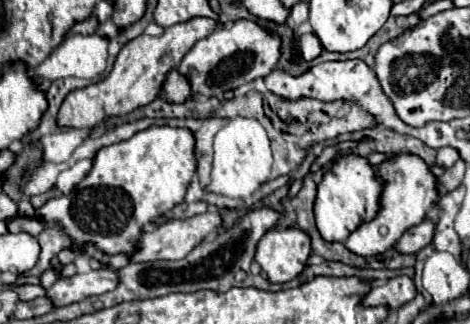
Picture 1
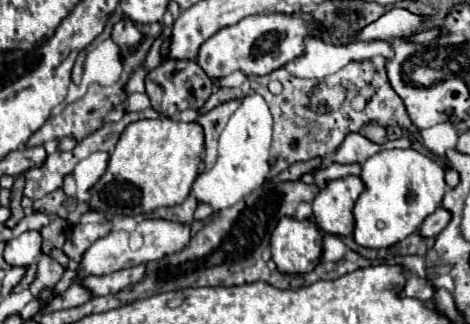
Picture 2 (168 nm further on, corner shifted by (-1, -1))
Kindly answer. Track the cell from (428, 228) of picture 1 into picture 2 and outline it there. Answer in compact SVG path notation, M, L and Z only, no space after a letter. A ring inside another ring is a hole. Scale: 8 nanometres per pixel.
M438 208L432 216L422 222L418 234L422 238L436 238L444 230L444 224L448 224L448 212L444 212L444 208Z

